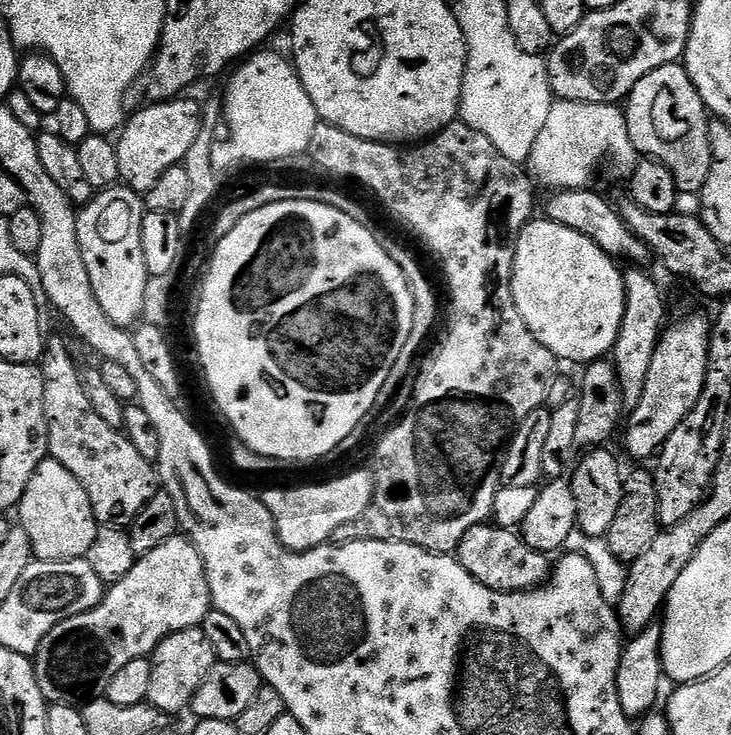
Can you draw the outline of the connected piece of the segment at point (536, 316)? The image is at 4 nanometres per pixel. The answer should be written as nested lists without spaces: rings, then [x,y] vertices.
[[[533,218],[520,231],[512,267],[514,306],[518,306],[518,314],[522,314],[522,322],[526,322],[530,334],[534,334],[546,350],[553,352],[557,361],[569,360],[572,364],[587,366],[611,353],[618,330],[622,330],[626,310],[624,272],[619,266],[613,257],[607,256],[598,245],[590,242],[586,234],[578,234],[578,230],[570,230],[553,220]]]

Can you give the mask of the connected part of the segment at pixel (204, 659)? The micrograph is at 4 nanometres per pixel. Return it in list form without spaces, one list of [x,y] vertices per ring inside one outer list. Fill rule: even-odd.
[[[203,627],[187,628],[181,632],[170,634],[152,651],[150,657],[150,694],[147,703],[165,714],[180,712],[191,705],[194,694],[198,694],[198,686],[206,682],[206,674],[217,664],[214,646],[210,646],[210,638],[206,638]]]

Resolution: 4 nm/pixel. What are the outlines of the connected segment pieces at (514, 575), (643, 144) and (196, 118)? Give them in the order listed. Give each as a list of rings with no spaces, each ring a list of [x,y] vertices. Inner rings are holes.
[[[491,522],[466,530],[454,555],[475,580],[502,592],[529,592],[538,588],[547,582],[554,567],[553,561],[545,553],[531,548],[519,531],[499,528]]]
[[[683,63],[667,64],[646,74],[628,95],[623,114],[630,142],[634,142],[641,157],[666,165],[670,174],[674,174],[679,192],[699,193],[704,189],[712,161],[708,137],[710,113]]]
[[[173,98],[161,100],[159,102],[148,102],[145,108],[140,108],[136,113],[127,117],[123,128],[119,129],[118,137],[115,141],[118,150],[118,174],[120,175],[123,187],[133,188],[135,192],[145,193],[166,174],[176,164],[183,164],[187,150],[194,143],[194,138],[198,136],[200,124],[201,105],[195,100],[184,100],[185,98]]]

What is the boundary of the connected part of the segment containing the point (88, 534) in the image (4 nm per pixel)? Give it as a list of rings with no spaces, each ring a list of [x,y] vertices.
[[[43,460],[26,486],[18,505],[19,527],[30,534],[32,554],[38,560],[79,560],[87,557],[96,537],[97,523],[86,490],[57,460]]]

